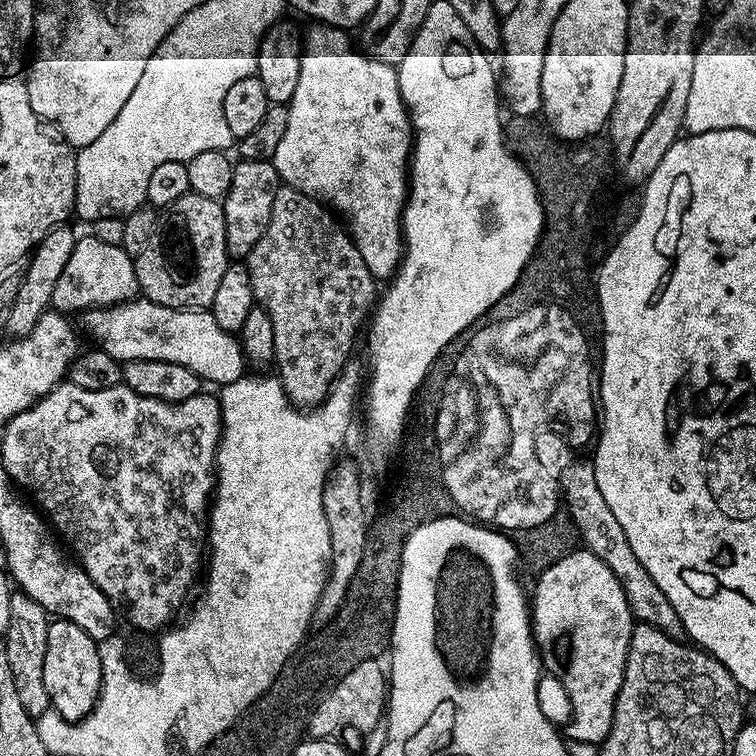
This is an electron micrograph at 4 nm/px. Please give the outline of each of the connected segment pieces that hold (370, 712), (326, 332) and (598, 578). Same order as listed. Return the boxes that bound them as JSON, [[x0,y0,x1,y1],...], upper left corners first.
[[310,659,390,738],[246,186,378,406],[530,550,634,746]]

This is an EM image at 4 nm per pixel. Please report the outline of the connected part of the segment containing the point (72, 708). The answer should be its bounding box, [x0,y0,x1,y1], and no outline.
[42,618,104,721]

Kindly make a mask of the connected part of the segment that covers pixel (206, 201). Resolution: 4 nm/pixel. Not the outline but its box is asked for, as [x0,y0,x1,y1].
[135,191,230,310]

